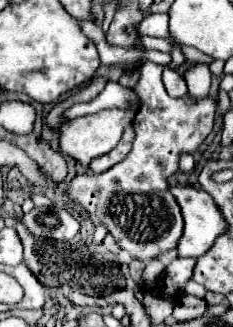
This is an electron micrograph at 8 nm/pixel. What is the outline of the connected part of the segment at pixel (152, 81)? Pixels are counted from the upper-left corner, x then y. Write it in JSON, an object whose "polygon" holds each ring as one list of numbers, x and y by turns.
{"polygon":[[142,60,138,72,140,72,140,82,136,84,134,92,140,98,140,108,134,118,136,138,130,154,126,156,126,160,112,166,104,174,78,174,68,184,68,198,74,204,78,204,82,210,86,210,94,224,104,224,122,250,128,250,140,262,150,262,154,258,160,258,168,250,176,250,178,240,182,238,184,220,182,220,178,202,168,190,166,178,178,170,178,156,182,152,194,152,204,142,204,138,212,132,216,104,210,98,204,98,198,102,192,102,188,96,170,98,162,84,162,66,150,60]]}

